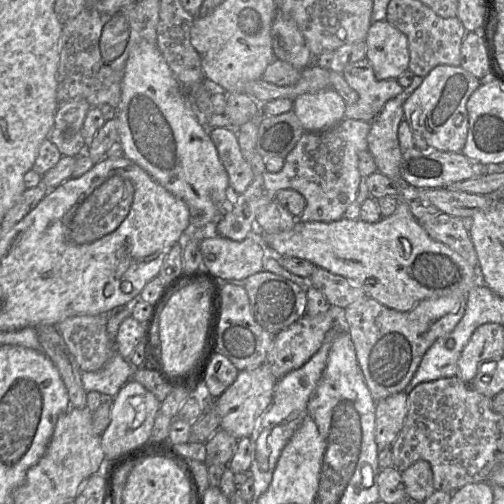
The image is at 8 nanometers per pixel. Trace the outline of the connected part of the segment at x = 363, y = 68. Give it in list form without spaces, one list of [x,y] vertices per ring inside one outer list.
[[[367,58],[346,66],[341,73],[359,96],[356,103],[346,105],[345,118],[348,119],[371,123],[384,105],[404,90],[396,79],[376,78]]]

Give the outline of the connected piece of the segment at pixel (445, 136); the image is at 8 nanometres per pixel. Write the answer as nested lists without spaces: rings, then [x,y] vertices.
[[[460,65],[434,67],[403,106],[404,119],[411,128],[415,147],[421,150],[435,148],[446,152],[462,152],[468,135],[466,103],[481,84],[489,81],[491,77],[488,73],[480,80]]]

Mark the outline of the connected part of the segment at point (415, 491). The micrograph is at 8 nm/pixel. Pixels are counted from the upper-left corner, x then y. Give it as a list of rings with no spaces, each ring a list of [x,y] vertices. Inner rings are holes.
[[[424,460],[416,461],[401,471],[405,492],[410,501],[424,502],[436,490],[433,485],[433,472],[430,464]]]

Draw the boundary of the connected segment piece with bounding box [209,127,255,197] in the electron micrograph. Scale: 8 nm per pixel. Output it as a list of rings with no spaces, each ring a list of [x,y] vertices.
[[[222,127],[209,130],[209,136],[228,174],[231,195],[240,195],[251,185],[255,175],[240,150],[236,130]]]

